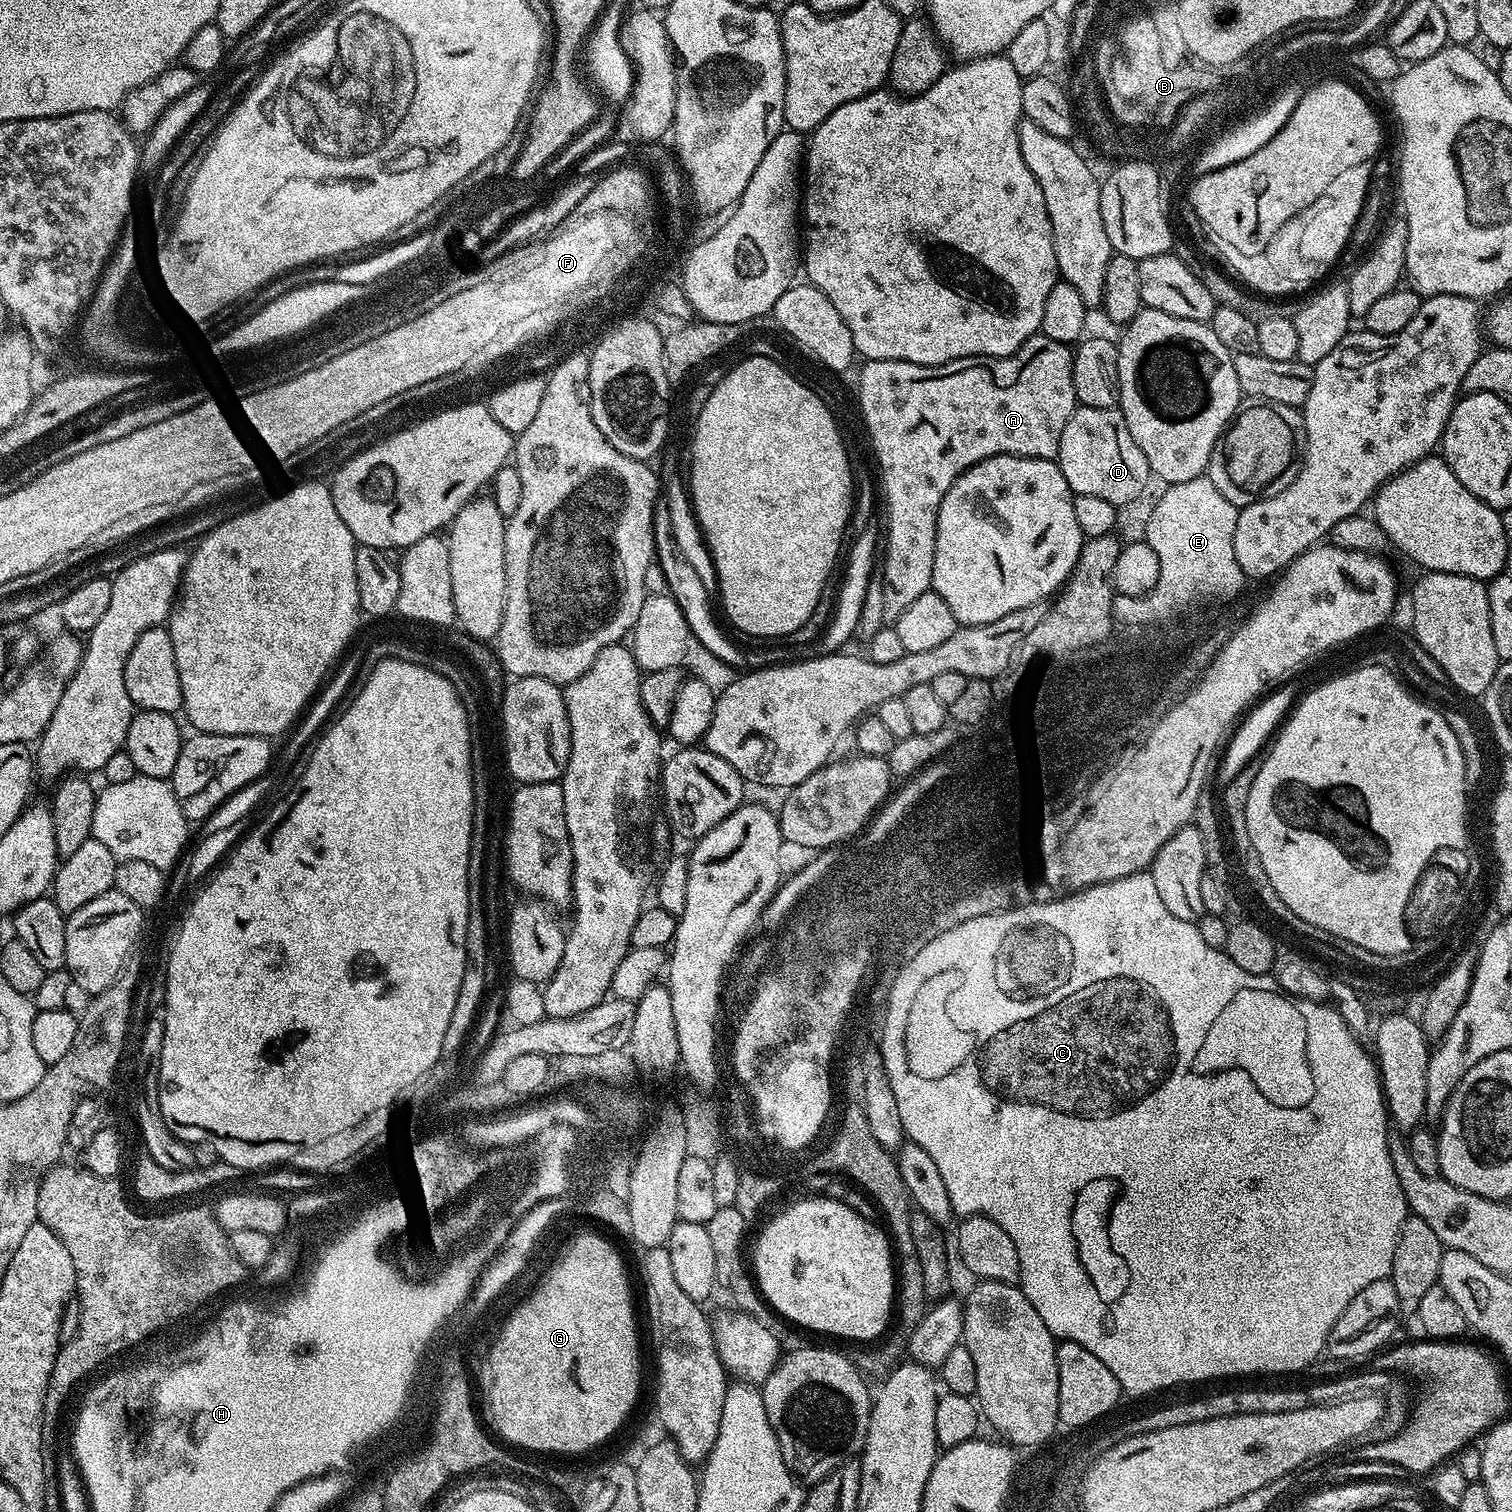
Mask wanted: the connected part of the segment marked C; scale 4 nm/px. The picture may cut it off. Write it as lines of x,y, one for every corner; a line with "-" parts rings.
1145,870
1145,871
1143,871
1143,872
1135,872
1135,873
1134,873
1134,874
1130,874
1130,875
1129,875
1129,876
1127,876
1127,877
1126,877
1126,878
1118,878
1118,879
1117,879
1117,880
1111,880
1111,881
1110,881
1110,882
1106,882
1106,883
1105,883
1105,884
1095,884
1095,885
1094,885
1094,886
1090,886
1090,887
1089,887
1089,888
1085,888
1085,889
1084,889
1084,891
1082,891
1082,892
1074,892
1074,893
1072,893
1072,895
1070,895
1070,896
1061,896
1061,897
1060,897
1060,899
1059,899
1059,900
1049,900
1049,899
1047,899
1047,898
1044,898
1044,899
1041,899
1041,900
1042,900
1042,902
1041,902
1041,904
1024,904
1024,905
1022,905
1022,906
1021,906
1021,908
1019,908
1019,906
1013,906
1013,907
1010,907
1010,908
1008,908
1008,909
1006,909
1006,910
1005,910
1005,911
1004,911
1004,912
996,912
996,913
990,913
990,914
986,914
986,915
985,915
985,916
984,916
984,917
976,917
976,918
970,918
970,920
969,920
969,921
966,921
966,922
962,922
962,924
961,924
961,925
958,925
958,926
954,926
954,928
953,928
953,929
952,929
952,930
947,930
947,932
946,932
946,933
942,933
942,934
938,934
938,936
937,936
937,937
935,937
935,938
934,938
934,939
933,939
933,940
932,940
932,941
930,941
930,942
929,942
929,944
928,944
928,945
926,945
926,946
923,946
923,948
922,948
922,950
920,950
920,951
919,951
919,952
918,952
918,954
916,954
916,955
915,955
915,956
914,956
914,958
911,958
911,960
910,960
910,961
908,961
908,962
906,962
906,964
905,964
905,966
904,966
904,968
903,968
903,969
901,969
901,971
900,971
900,974
899,974
899,979
898,979
898,982
897,982
897,983
896,983
896,984
895,984
895,985
893,985
893,987
892,987
892,994
891,994
891,999
890,999
890,1006
888,1006
888,1007
886,1007
886,1008
885,1008
885,1014
887,1014
887,1016
888,1016
888,1018
887,1018
887,1021
886,1021
886,1028
885,1028
885,1030
884,1030
884,1033
885,1033
885,1034
886,1034
886,1046
885,1046
885,1047
884,1047
884,1048
883,1048
883,1058
884,1058
884,1069
885,1069
885,1070
886,1070
886,1074
887,1074
887,1075
888,1075
888,1077
889,1077
889,1078
890,1078
890,1090
894,1090
894,1098
898,1098
898,1104
902,1104
902,1106
904,1106
904,1116
920,1116
920,1140
952,1140
952,1150
950,1150
950,1152
946,1152
946,1154
942,1154
942,1156
936,1156
936,1148
927,1148
927,1150
926,1150
926,1154
930,1154
930,1158
934,1158
934,1163
936,1163
936,1165
938,1165
938,1170
939,1170
939,1171
940,1171
940,1173
942,1173
942,1182
946,1182
946,1191
947,1191
947,1193
949,1193
949,1194
950,1194
950,1202
951,1202
951,1203
952,1203
952,1210
953,1210
953,1213
955,1213
955,1215
956,1215
956,1216
957,1216
957,1217
960,1217
960,1218
963,1218
963,1217
965,1217
965,1216
985,1216
985,1217
986,1217
986,1218
990,1218
990,1219
991,1219
991,1220
993,1220
993,1221
994,1221
994,1222
998,1222
998,1226
1002,1226
1002,1230
1006,1230
1006,1234
1010,1234
1010,1242
1014,1242
1014,1250
1018,1250
1018,1262
1019,1262
1019,1263
1020,1263
1020,1279
1019,1279
1019,1281
1018,1281
1018,1287
1020,1287
1020,1289
1022,1289
1022,1290
1023,1290
1023,1291
1024,1291
1024,1293
1025,1293
1025,1294
1026,1294
1026,1298
1027,1298
1027,1299
1028,1299
1028,1301
1029,1301
1029,1302
1030,1302
1030,1306
1034,1306
1034,1310
1038,1310
1038,1318
1042,1318
1042,1322
1043,1322
1043,1323
1044,1323
1044,1325
1045,1325
1045,1326
1046,1326
1046,1330
1050,1330
1050,1334
1051,1334
1051,1335
1052,1335
1052,1336
1054,1336
1054,1337
1056,1337
1056,1339
1057,1339
1057,1341
1062,1341
1062,1340
1069,1340
1069,1341
1070,1341
1070,1342
1078,1342
1078,1346
1086,1346
1086,1350
1090,1350
1090,1354
1094,1354
1094,1358
1098,1358
1098,1359
1099,1359
1099,1360
1100,1360
1100,1361
1101,1361
1101,1362
1103,1362
1103,1363
1104,1363
1104,1365
1106,1365
1106,1366
1107,1366
1107,1368
1109,1368
1109,1370
1110,1370
1110,1374
1114,1374
1114,1378
1118,1378
1118,1382
1119,1382
1119,1383
1120,1383
1120,1390
1121,1390
1121,1393
1124,1393
1124,1394
1127,1394
1127,1395
1128,1395
1128,1392
1129,1392
1129,1394
1130,1394
1130,1395
1132,1395
1132,1396
1148,1396
1148,1395
1150,1395
1150,1394
1151,1394
1151,1392
1160,1392
1160,1391
1162,1391
1162,1390
1163,1390
1163,1388
1172,1388
1172,1387
1174,1387
1174,1386
1175,1386
1175,1384
1192,1384
1192,1383
1194,1383
1194,1382
1195,1382
1195,1380
1212,1380
1212,1379
1214,1379
1214,1378
1215,1378
1215,1376
1248,1376
1248,1375
1250,1375
1250,1374
1251,1374
1251,1372
1300,1372
1300,1371
1302,1371
1302,1370
1303,1370
1303,1368
1304,1368
1304,1367
1306,1367
1306,1366
1307,1366
1307,1364
1312,1364
1312,1363
1314,1363
1314,1362
1315,1362
1315,1360
1316,1360
1316,1359
1318,1359
1318,1358
1319,1358
1319,1356
1320,1356
1320,1352
1321,1352
1321,1356
1322,1356
1322,1353
1323,1353
1323,1352
1324,1352
1324,1351
1325,1351
1325,1348
1326,1348
1326,1345
1327,1345
1327,1343
1328,1343
1328,1335
1329,1335
1329,1334
1330,1334
1330,1330
1334,1330
1334,1322
1338,1322
1338,1318
1342,1318
1342,1310
1346,1310
1346,1306
1350,1306
1350,1301
1351,1301
1351,1300
1352,1300
1352,1299
1354,1299
1354,1294
1358,1294
1358,1290
1366,1290
1366,1286
1370,1286
1370,1282
1378,1282
1378,1281
1379,1281
1379,1280
1386,1280
1386,1279
1389,1279
1389,1277
1391,1277
1391,1274
1392,1274
1392,1267
1393,1267
1393,1266
1394,1266
1394,1250
1395,1250
1395,1249
1396,1249
1396,1243
1397,1243
1397,1242
1398,1242
1398,1238
1399,1238
1399,1237
1400,1237
1400,1231
1401,1231
1401,1230
1402,1230
1402,1226
1403,1226
1403,1225
1404,1225
1404,1221
1405,1221
1405,1220
1407,1220
1407,1219
1408,1219
1408,1217
1409,1217
1409,1215
1410,1215
1410,1211
1409,1211
1409,1208
1408,1208
1408,1204
1407,1204
1407,1200
1406,1200
1406,1198
1405,1198
1405,1197
1404,1197
1404,1194
1403,1194
1403,1192
1402,1192
1402,1186
1400,1186
1400,1185
1399,1185
1399,1180
1398,1180
1398,1177
1397,1177
1397,1175
1396,1175
1396,1174
1394,1174
1394,1167
1393,1167
1393,1163
1392,1163
1392,1162
1391,1162
1391,1158
1390,1158
1390,1150
1388,1150
1388,1149
1387,1149
1387,1140
1388,1140
1388,1136
1389,1136
1389,1133
1390,1133
1390,1117
1389,1117
1389,1114
1388,1114
1388,1105
1387,1105
1387,1103
1386,1103
1386,1101
1385,1101
1385,1098
1384,1098
1384,1090
1383,1090
1383,1088
1381,1088
1381,1087
1380,1087
1380,1070
1379,1070
1379,1068
1377,1068
1377,1067
1376,1067
1376,1062
1375,1062
1375,1059
1374,1059
1374,1056
1373,1056
1373,1053
1372,1053
1372,1052
1371,1052
1371,1051
1369,1051
1369,1049
1368,1049
1368,1052
1367,1052
1367,1050
1366,1050
1366,1049
1364,1049
1364,1048
1363,1048
1363,1046
1364,1046
1364,1044
1363,1044
1363,1043
1362,1043
1362,1040
1361,1040
1361,1039
1360,1039
1360,1038
1359,1038
1359,1037
1357,1037
1357,1036
1356,1036
1356,1035
1354,1035
1354,1033
1352,1033
1352,1032
1351,1032
1351,1031
1350,1031
1350,1030
1349,1030
1349,1028
1348,1028
1348,1026
1347,1026
1347,1024
1346,1024
1346,1022
1345,1022
1345,1021
1344,1021
1344,1020
1343,1020
1343,1019
1342,1019
1342,1018
1341,1018
1341,1016
1340,1016
1340,1015
1339,1015
1339,1013
1338,1013
1338,1012
1337,1012
1337,1009
1336,1009
1336,1008
1335,1008
1335,1007
1332,1007
1332,1006
1329,1006
1329,1005
1328,1005
1328,1004
1327,1004
1327,1003
1324,1003
1324,1002
1317,1002
1317,1001
1314,1001
1314,1000
1298,1000
1298,999
1296,999
1296,997
1294,997
1294,996
1290,996
1290,995
1287,995
1287,994
1286,994
1286,1082
1270,1082
1270,1084
1284,1084
1284,1086
1288,1086
1288,1088
1302,1088
1302,1090
1280,1090
1280,1088
1270,1088
1270,1092
1254,1092
1254,1068
1240,1068
1240,1094
1224,1094
1224,1004
1232,1004
1232,1002
1238,1002
1238,1004
1240,1004
1240,1002
1246,1002
1246,1004
1248,1004
1248,994
1275,994
1275,993
1276,993
1276,991
1277,991
1277,989
1276,989
1276,988
1275,988
1275,987
1272,987
1272,986
1258,986
1258,980
1257,980
1257,977
1255,977
1255,976
1251,976
1251,974
1250,974
1250,973
1249,973
1249,972
1247,972
1247,971
1246,971
1246,970
1242,970
1242,966
1238,966
1238,962
1234,962
1234,961
1233,961
1233,960
1232,960
1232,959
1230,959
1230,957
1229,957
1229,956
1228,956
1228,954
1227,954
1227,952
1225,952
1225,951
1224,951
1224,949
1223,949
1223,948
1215,948
1215,947
1214,947
1214,946
1210,946
1210,945
1209,945
1209,943
1207,943
1207,942
1206,942
1206,941
1205,941
1205,939
1203,939
1203,938
1202,938
1202,934
1201,934
1201,933
1200,933
1200,930
1199,930
1199,927
1197,927
1197,925
1196,925
1196,924
1195,924
1195,923
1193,923
1193,921
1190,921
1190,920
1183,920
1183,919
1182,919
1182,918
1174,918
1174,914
1170,914
1170,910
1166,910
1166,905
1165,905
1165,904
1163,904
1163,902
1162,902
1162,898
1158,898
1158,886
1154,886
1154,878
1153,878
1153,877
1152,877
1152,873
1151,873
1151,871
1148,871
1148,870

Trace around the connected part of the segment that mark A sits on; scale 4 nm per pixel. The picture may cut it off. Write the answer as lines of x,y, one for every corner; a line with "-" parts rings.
1037,334
1028,339
1017,352
1011,352
1008,356
967,356
961,360
951,360
945,364
915,364
914,362
906,362
905,360
864,360
860,368
860,389
857,390
856,396
860,399
860,412
864,415
864,424
868,427
868,436
872,439
872,448
876,451
876,460
880,463
880,482
878,478
878,488
882,493
884,491
884,512
888,515
888,533
886,531
882,536
882,556
884,552
884,569
879,569
878,575
882,578
882,610
884,611
884,619
888,622
895,622
902,614
902,610
906,610
906,606
910,606
915,599
920,598
922,594
926,594
932,587
932,579
934,578
934,550
936,549
936,523
938,522
938,510
942,506
942,498
950,490
950,486
956,481
967,468
973,468
978,462
982,462
991,456
1029,456
1030,458
1038,458
1039,460
1056,460
1060,454
1060,443
1062,442
1062,430
1066,430
1066,422
1070,422
1072,415
1076,413
1078,407
1076,403
1076,395
1074,394
1074,378
1072,377
1072,354
1073,349
1062,342
1054,342
1054,338
1046,338
1042,334

